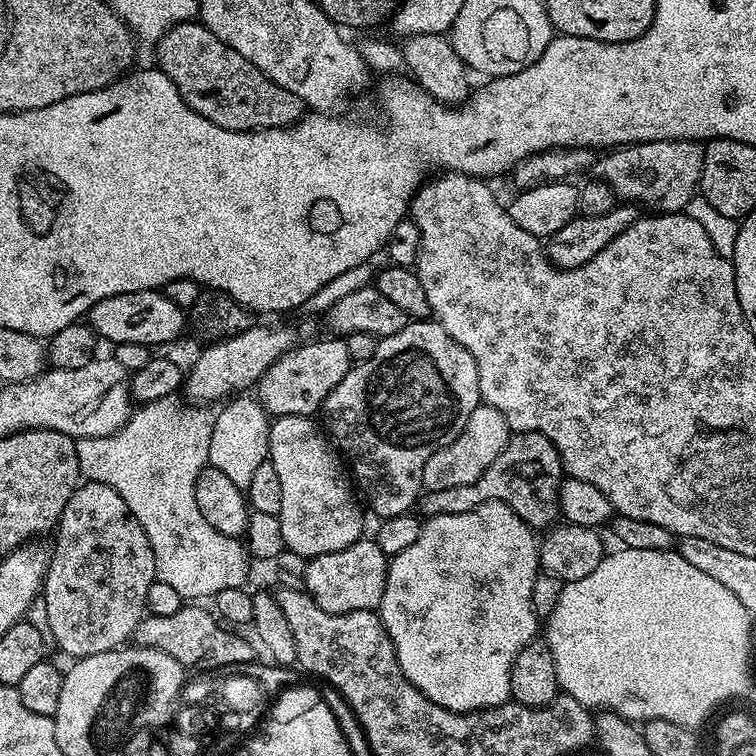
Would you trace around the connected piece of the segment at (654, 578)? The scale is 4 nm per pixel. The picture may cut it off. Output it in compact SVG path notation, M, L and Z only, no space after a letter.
M617 547L615 551L605 554L602 562L598 562L598 566L594 566L594 570L586 574L586 578L567 581L562 590L562 598L558 598L558 606L554 606L552 613L546 617L548 624L546 642L550 646L550 654L554 654L559 691L582 702L589 710L616 712L622 718L633 722L665 720L681 724L683 728L695 729L702 722L704 712L712 707L714 701L746 687L745 644L754 640L753 617L748 615L746 606L742 606L742 602L738 602L738 598L730 594L726 586L722 586L722 582L714 582L714 578L702 574L698 566L690 566L690 562L686 562L686 558L682 558L679 551L630 550L622 547Z

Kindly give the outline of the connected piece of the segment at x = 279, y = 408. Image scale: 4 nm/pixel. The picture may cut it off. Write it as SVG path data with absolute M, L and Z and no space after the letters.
M328 339L332 340L316 340L305 348L293 347L292 351L285 352L264 371L264 377L258 385L258 399L269 417L311 417L323 409L324 400L330 394L330 390L334 390L334 386L338 386L338 382L346 378L349 368L354 363L343 339Z

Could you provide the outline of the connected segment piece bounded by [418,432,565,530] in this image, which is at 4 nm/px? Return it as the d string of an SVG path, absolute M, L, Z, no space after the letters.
M518 432L509 439L504 452L486 466L486 474L482 474L478 482L453 486L451 490L425 491L418 508L425 517L466 514L466 510L497 500L510 506L510 510L525 520L529 528L547 530L557 523L560 516L560 485L564 475L564 464L550 438L537 432Z

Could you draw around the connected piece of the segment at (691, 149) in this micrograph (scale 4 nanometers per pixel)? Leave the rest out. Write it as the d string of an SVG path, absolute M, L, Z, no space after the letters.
M655 140L645 144L625 144L611 149L601 155L594 165L599 179L610 186L617 201L625 204L635 204L644 210L651 210L656 214L665 212L683 212L698 194L700 179L702 178L702 158L704 144L694 140Z

